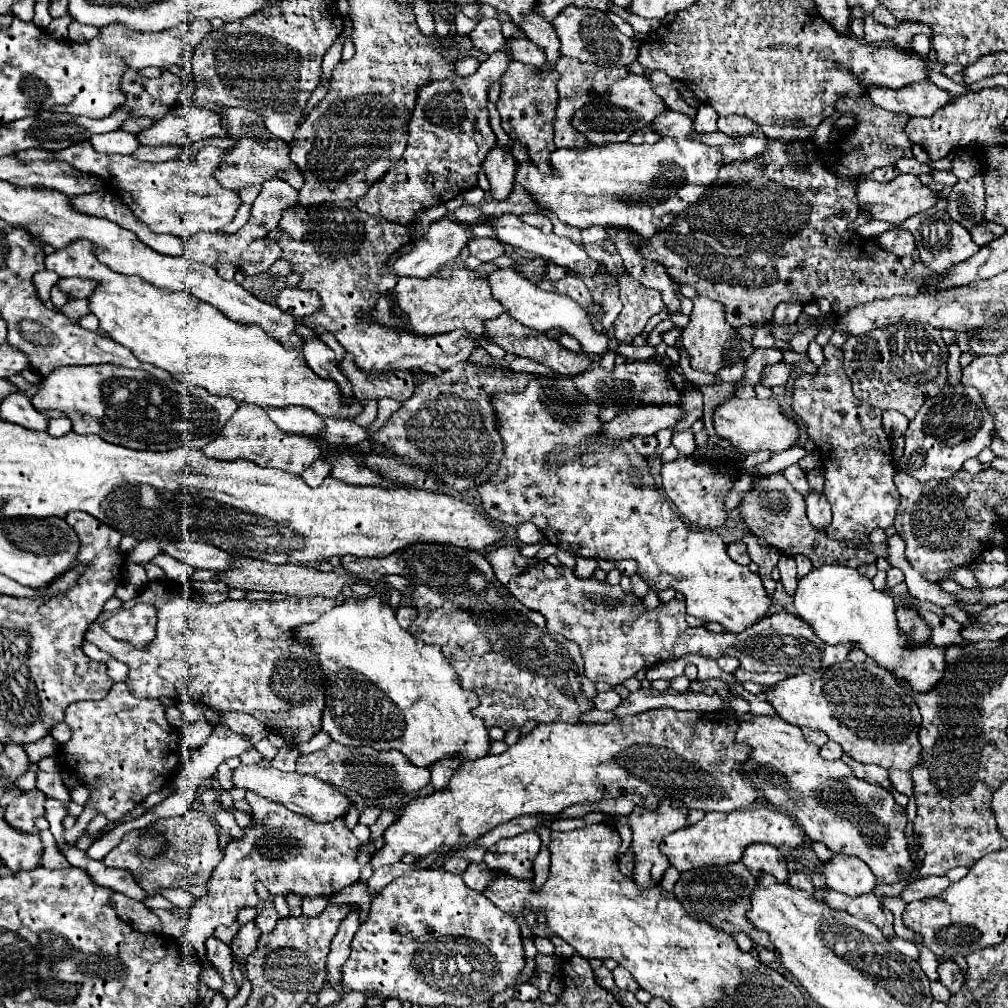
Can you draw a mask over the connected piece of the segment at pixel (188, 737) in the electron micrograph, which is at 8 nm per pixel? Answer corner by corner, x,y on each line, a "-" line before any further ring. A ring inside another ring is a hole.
200,719
196,723
188,723
180,730
180,745
189,750
198,749
208,741
212,731
214,731
214,727
204,719

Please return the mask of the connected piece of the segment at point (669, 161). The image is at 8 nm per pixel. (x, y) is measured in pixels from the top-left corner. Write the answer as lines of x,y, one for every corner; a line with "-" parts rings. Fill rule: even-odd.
664,137
658,143
610,143
610,145
590,145
582,149
556,149
552,153
552,167
556,175
544,175
536,169
534,163
524,161
516,169
516,183
520,183
526,191
530,191
536,201
548,209
552,209
558,219
566,225
584,229
592,225
620,225
640,231
646,237
656,237
660,229
668,229
668,225
682,213
688,205
700,201
700,197
710,189
718,171
724,167
722,151
718,147
704,145
696,139
672,139

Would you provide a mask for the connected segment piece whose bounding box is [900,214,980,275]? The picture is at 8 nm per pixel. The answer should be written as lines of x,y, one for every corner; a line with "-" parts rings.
917,214
900,224
900,227
908,229
914,235
920,261
932,273
942,275
952,265
978,253
980,247
972,241
971,234
958,222
950,219
950,229
922,229
923,222
923,216

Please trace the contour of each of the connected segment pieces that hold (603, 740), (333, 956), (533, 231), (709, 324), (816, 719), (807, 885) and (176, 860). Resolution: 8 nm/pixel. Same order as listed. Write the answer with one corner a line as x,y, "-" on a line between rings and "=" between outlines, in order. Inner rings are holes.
654,709
654,711
648,711
648,713
640,713
640,715
632,715
632,717
624,717
624,719
616,719
616,721
622,721
622,723
606,723
606,725
598,725
598,723
580,723
580,725
570,725
570,723
550,723
550,725
536,725
526,737
518,739
518,743
514,743
512,747
508,747
504,753
500,755
486,755
486,757
480,757
480,759
468,759
464,761
452,775
450,783
446,789
438,789
434,791
432,795
426,795
426,797
418,797
418,799
412,799
410,803
406,803
400,819
396,819
384,833
384,847
378,849
372,857
370,857
370,867
372,869
378,869
382,865
394,865
398,861
402,861
404,855
414,855
416,859
422,859
422,857
428,857
430,853
436,853
440,847
448,845
448,847
454,847
454,845
464,845
464,843
472,843
472,841
478,841
484,833
488,833
490,829
506,823
506,821
512,821
520,815
534,815
534,813
560,813
564,811
566,807
570,805
576,805
576,803
592,803
592,801
600,801
600,799
616,799
616,797
626,797
630,801
634,801
636,805
640,807
646,807
646,809
656,809
658,805
658,799
662,797
670,797
670,799
680,799
684,801
684,805
688,809
704,809
704,811
736,811
736,809
746,809
754,799
756,799
756,789
752,787
750,781
746,781
742,775
740,775
740,763
748,757
750,749
746,745
738,745
734,741
734,735
738,731
738,719
736,717
728,717
728,715
722,715
720,721
712,719
708,715
702,715
702,713
684,713
684,711
676,711
676,709
=
352,905
352,913
348,913
348,917
340,923
340,929
336,933
336,937
332,939
332,947
328,953
328,981
342,991
342,973
340,967
344,965
344,961
348,959
350,953
350,941
358,929
358,917
360,917
360,905
=
504,213
504,215
496,217
496,219
486,217
486,221
492,225
492,229
496,231
496,237
498,237
502,243
508,243
508,245
512,245
512,247
518,247
518,249
524,249
524,251
530,251
530,253
536,253
536,255
542,255
542,257
550,259
552,263
556,263
556,265
568,267
574,275
578,275
578,277
582,277
582,279
584,279
584,277
592,277
592,275
598,271
598,261
590,259
590,257
586,255
584,247
572,243
568,237
558,237
558,235
554,235
554,233
544,235
540,229
526,225
524,221
520,221
518,215
512,215
512,213
=
696,295
692,303
694,303
694,309
690,315
690,323
682,331
682,347
690,355
692,369
716,373
718,369
740,363
752,355
754,351
752,343
746,343
738,335
738,331
732,325
728,325
728,321
724,321
724,305
720,305
718,301
708,301
700,295
=
842,661
828,669
820,669
812,675
796,675
786,677
784,681
762,691
766,701
776,709
776,715
790,725
808,727
826,733
832,741
840,743
846,753
850,753
860,763
878,763
884,769
896,767
910,771
920,763
920,743
918,743
918,727
920,727
920,711
912,697
894,681
892,673
882,669
876,663
852,663
=
794,871
794,873
790,873
790,879
788,879
788,883
790,883
792,887
804,889
804,891
808,891
808,893
814,893
812,877
810,877
808,873
802,873
802,871
=
190,809
180,817
158,819
150,827
126,833
120,845
116,845
104,857
104,863
108,867
128,869
132,877
138,881
138,885
148,893
148,897
156,897
160,889
186,889
190,885
204,885
220,861
222,861
222,849
218,845
216,825
208,817
208,813
198,809
-
148,833
160,833
166,839
162,853
154,857
144,857
144,853
140,853
140,841

